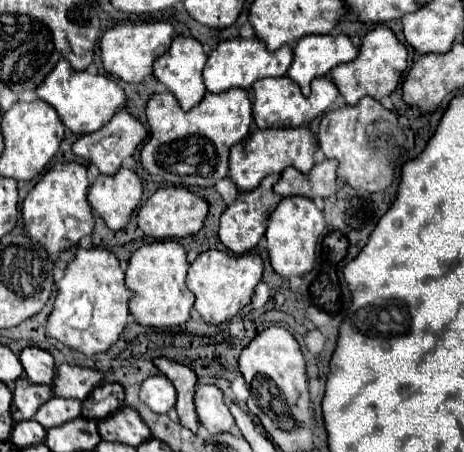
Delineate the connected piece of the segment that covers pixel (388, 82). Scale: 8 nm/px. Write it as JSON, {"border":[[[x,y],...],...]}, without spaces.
{"border":[[[374,28],[362,38],[358,56],[352,62],[340,64],[338,68],[334,68],[330,72],[330,78],[336,84],[342,98],[346,100],[346,104],[350,106],[358,104],[358,100],[364,96],[372,96],[374,100],[380,100],[396,90],[400,76],[408,66],[406,56],[408,56],[406,48],[398,42],[398,38],[392,34],[390,28]]]}

